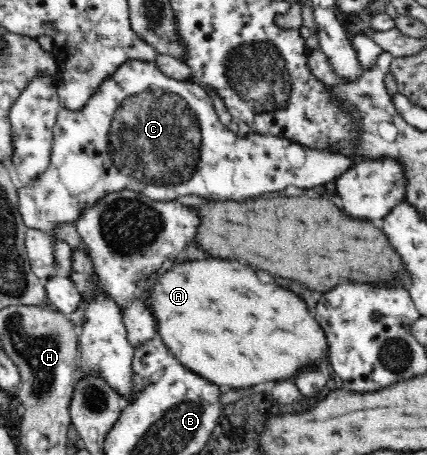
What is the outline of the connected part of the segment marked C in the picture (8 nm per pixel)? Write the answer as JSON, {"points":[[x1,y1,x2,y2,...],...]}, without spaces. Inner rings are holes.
{"points":[[131,60,122,63,118,69,115,69,114,73,110,73,106,79,102,79,102,83,98,85,96,91,92,93,90,99,86,101,86,105,82,107,82,109,76,111,64,108,59,109,57,121,52,132,50,163,48,163,48,167,46,167,42,173,38,173,38,177,34,177,32,182,19,190,18,209,20,210,24,225,26,225,26,229,38,229,42,232,46,232,46,234,52,238,52,248,54,248,54,253,52,254,54,254,55,268,64,269,67,273,66,277,71,277,71,268,72,265,74,265,74,249,72,249,61,237,57,237,55,229,64,224,72,224,72,226,75,226,76,220,85,209,91,208,104,196,108,196,109,193,120,193,124,190,132,190,136,193,146,195,154,201,174,201,178,199,178,197,182,197,182,195,200,195,200,197,205,197,212,202,223,202,228,200,237,202,246,201,247,199,261,197,262,195,268,196,274,192,282,191,282,189,286,189,288,185,295,185,300,189,320,187,328,183,328,181,337,180,338,177,345,171,348,171,355,162,356,161,350,160,350,158,346,156,342,156,342,154,313,150,282,137,270,135,262,136,254,132,248,134,245,138,238,137,238,135,229,131,220,122,211,94,199,83,194,82,192,78,182,81,170,79,170,77,164,76,162,70,154,62]]}

